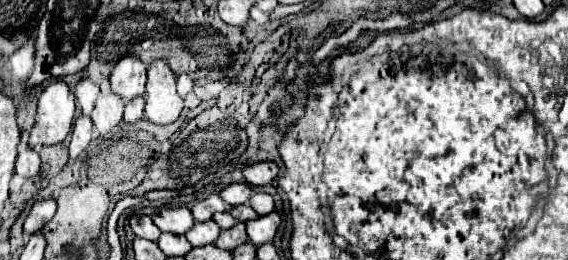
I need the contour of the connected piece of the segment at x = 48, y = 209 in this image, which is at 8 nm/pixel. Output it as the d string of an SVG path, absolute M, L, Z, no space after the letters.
M54 198L50 200L44 200L44 202L38 202L32 206L26 222L24 222L24 234L32 236L36 232L42 230L42 226L46 224L46 220L52 220L52 216L56 214L56 202Z

